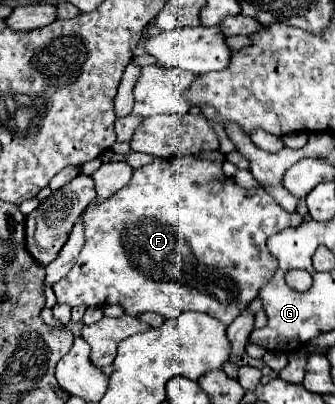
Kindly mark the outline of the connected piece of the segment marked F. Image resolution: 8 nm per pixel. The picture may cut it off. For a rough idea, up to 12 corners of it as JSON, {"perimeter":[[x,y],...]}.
{"perimeter":[[155,158],[81,214],[59,304],[229,326],[301,222]]}

